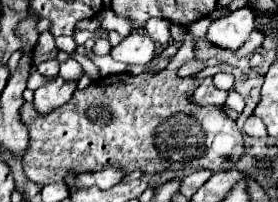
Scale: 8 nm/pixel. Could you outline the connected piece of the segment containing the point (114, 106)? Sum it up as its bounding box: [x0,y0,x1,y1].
[22,32,244,186]

